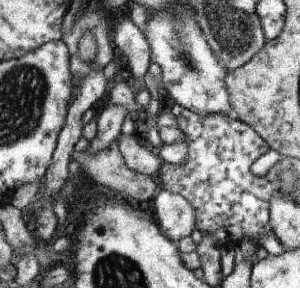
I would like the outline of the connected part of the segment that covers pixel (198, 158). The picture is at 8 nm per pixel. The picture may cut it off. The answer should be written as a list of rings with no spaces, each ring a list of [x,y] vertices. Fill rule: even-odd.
[[[178,106],[174,110],[174,115],[178,119],[178,128],[182,130],[184,134],[184,141],[188,144],[188,154],[186,160],[177,165],[167,165],[165,171],[158,172],[158,178],[160,188],[167,189],[170,192],[181,194],[185,196],[196,209],[197,212],[197,230],[199,230],[203,235],[212,235],[217,242],[219,248],[221,246],[226,246],[226,248],[232,248],[235,250],[236,247],[240,246],[247,240],[254,241],[255,245],[258,246],[257,240],[260,240],[262,236],[270,236],[271,234],[275,236],[274,229],[271,225],[271,200],[274,197],[278,197],[281,193],[278,191],[278,181],[268,180],[268,176],[260,176],[252,174],[252,164],[264,156],[268,152],[268,143],[265,138],[262,138],[261,134],[258,134],[257,130],[254,130],[252,125],[241,121],[239,118],[232,118],[230,115],[224,113],[212,113],[207,115],[196,114],[193,110],[187,109],[186,107]]]

